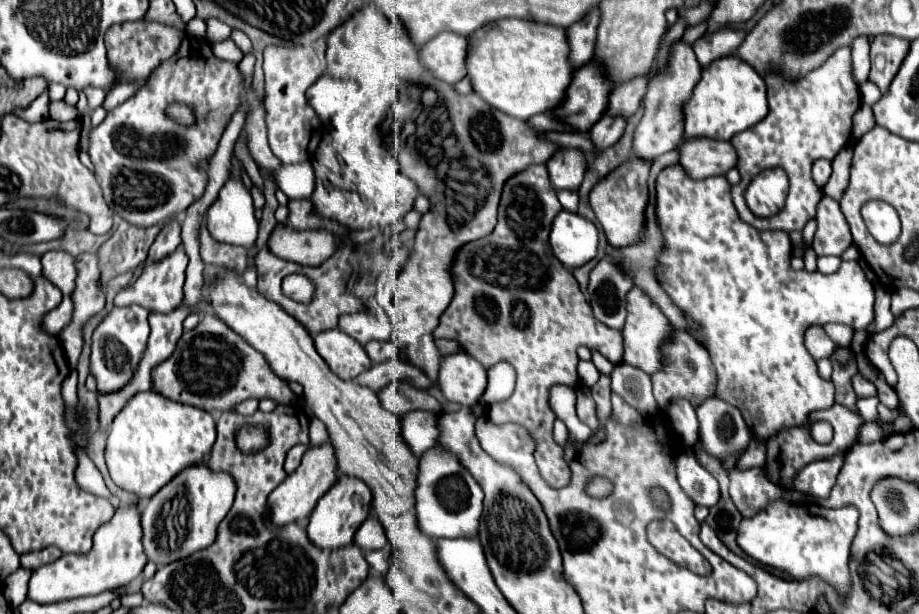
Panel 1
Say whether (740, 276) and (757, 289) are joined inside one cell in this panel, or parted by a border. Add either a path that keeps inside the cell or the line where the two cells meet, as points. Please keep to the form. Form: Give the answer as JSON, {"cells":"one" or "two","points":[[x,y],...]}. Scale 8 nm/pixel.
{"cells":"one","points":[[752,277]]}

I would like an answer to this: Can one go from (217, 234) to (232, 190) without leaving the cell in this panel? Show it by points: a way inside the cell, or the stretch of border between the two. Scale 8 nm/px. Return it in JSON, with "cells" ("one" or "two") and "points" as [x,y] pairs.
{"cells":"one","points":[[238,228]]}

